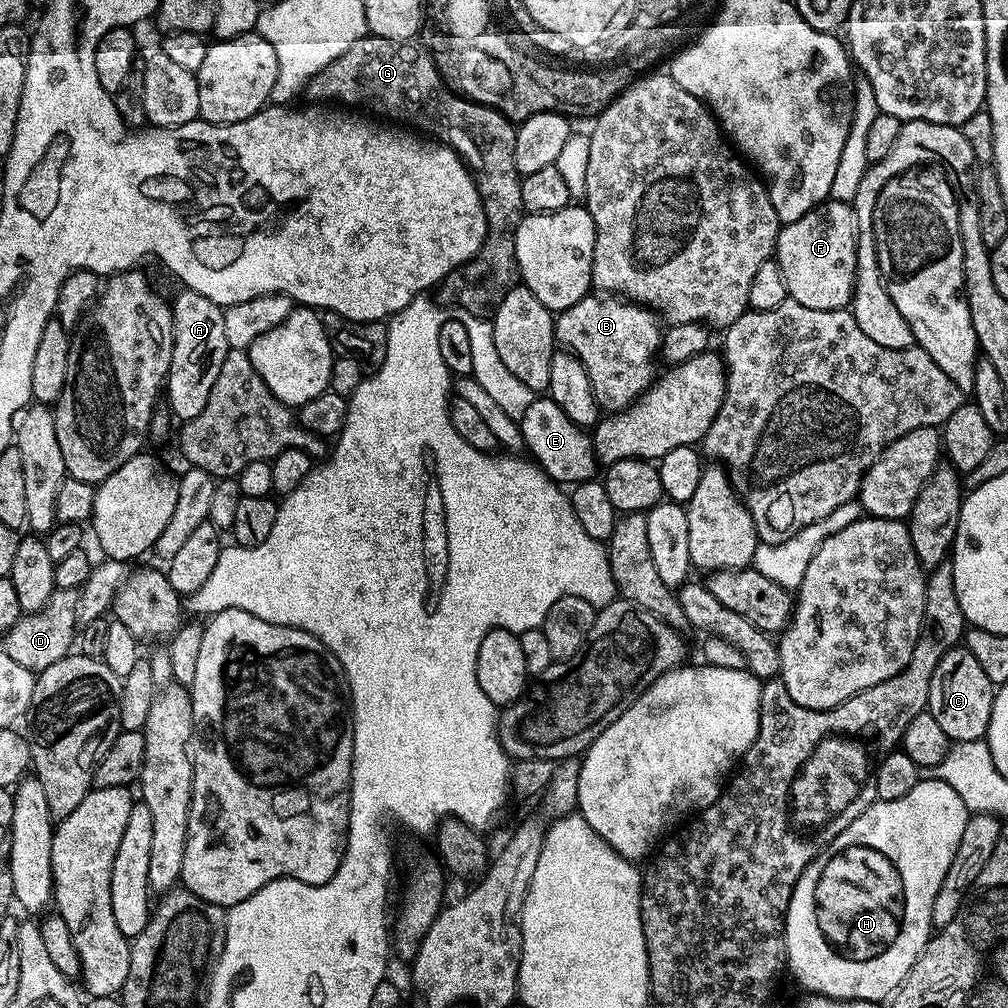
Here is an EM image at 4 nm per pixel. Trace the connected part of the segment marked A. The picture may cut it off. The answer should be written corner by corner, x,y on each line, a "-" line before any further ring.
181,289
180,294
171,301
172,306
172,327
173,346
171,358
171,370
168,371
168,378
165,385
164,396
169,413
177,421
193,420
198,414
202,414
202,406
206,406
206,401
213,389
214,381
218,378
218,373
225,362
228,353
228,343
226,342
226,328
224,311
221,305
210,302
198,294
196,291

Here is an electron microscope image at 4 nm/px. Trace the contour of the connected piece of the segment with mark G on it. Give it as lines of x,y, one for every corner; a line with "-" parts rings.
366,35
354,42
354,46
350,46
350,50
342,54
342,58
336,58
330,66
316,74
308,82
306,92
307,95
312,95
316,99
313,101
316,102
335,102
340,106
361,104
365,113
388,122
399,122
417,133
427,134
459,154
461,160
467,164
472,179
476,181
480,201
484,204
484,213
488,219
488,238
473,260
467,260
462,267
456,268
445,280
440,281
438,300
441,305
453,304
453,309
491,318
496,315
502,298
506,298
506,294
510,294
512,287
520,280
520,267
516,257
516,231
526,213
522,206
522,177
514,166
516,128
513,121
508,120
501,112
495,112
485,104
475,104
467,96
453,92
445,84
431,55
423,47
415,48
414,45
412,42

